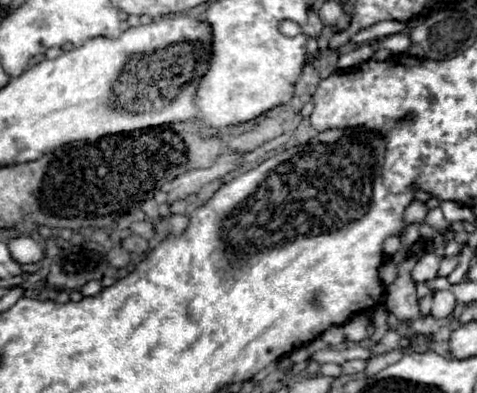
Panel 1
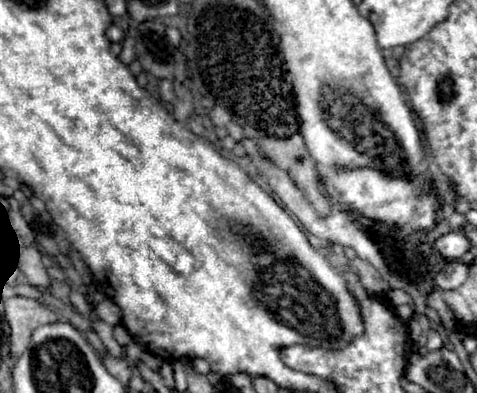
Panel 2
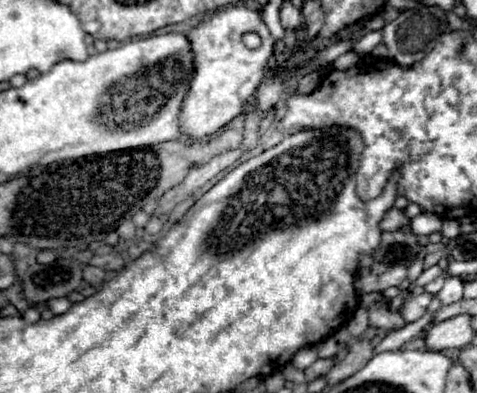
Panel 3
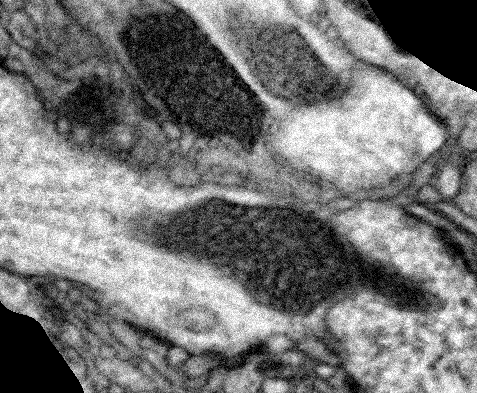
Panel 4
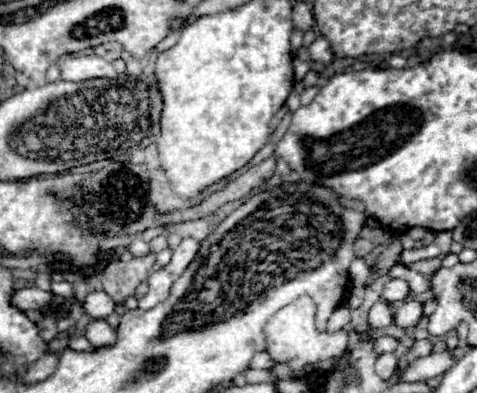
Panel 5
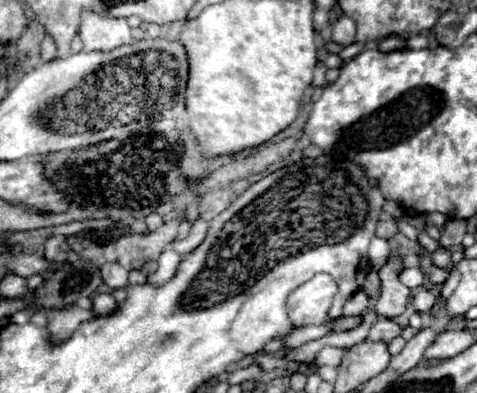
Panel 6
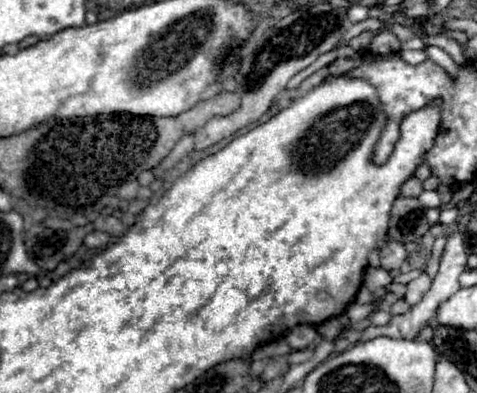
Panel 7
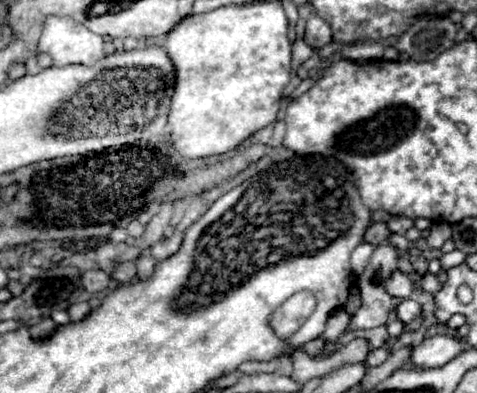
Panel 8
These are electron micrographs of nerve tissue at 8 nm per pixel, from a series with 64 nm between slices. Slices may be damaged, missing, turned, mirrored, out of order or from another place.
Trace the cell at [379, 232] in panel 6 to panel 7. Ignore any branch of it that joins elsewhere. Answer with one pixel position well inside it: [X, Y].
[413, 187]

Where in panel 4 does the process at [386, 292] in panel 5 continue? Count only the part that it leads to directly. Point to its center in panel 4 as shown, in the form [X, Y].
[274, 391]

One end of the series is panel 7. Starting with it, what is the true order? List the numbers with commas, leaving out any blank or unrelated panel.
7, 2, 3, 1, 4, 8, 6, 5

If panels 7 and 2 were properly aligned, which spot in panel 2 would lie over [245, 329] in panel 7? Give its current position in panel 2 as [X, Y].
[105, 252]

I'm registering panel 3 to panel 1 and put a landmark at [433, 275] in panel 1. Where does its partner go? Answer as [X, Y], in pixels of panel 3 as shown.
[401, 283]

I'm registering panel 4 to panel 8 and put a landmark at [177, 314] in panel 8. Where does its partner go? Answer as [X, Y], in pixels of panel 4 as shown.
[126, 225]

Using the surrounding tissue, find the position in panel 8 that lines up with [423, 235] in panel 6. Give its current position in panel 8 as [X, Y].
[404, 240]

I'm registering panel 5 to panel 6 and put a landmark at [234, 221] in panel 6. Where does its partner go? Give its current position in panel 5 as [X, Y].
[217, 242]

